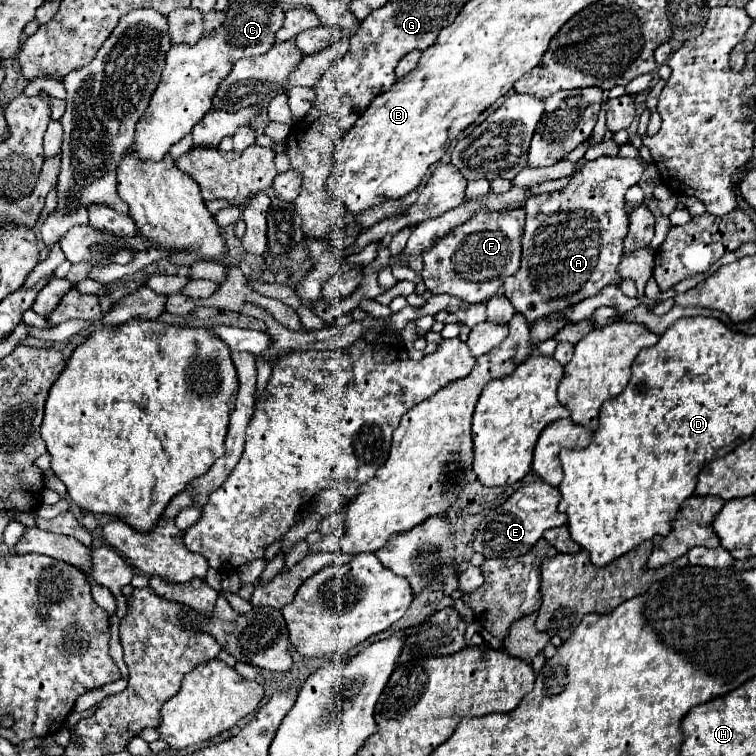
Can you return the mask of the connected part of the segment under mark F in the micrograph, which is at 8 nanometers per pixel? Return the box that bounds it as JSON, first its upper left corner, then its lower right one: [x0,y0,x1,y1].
[421,207,525,303]

